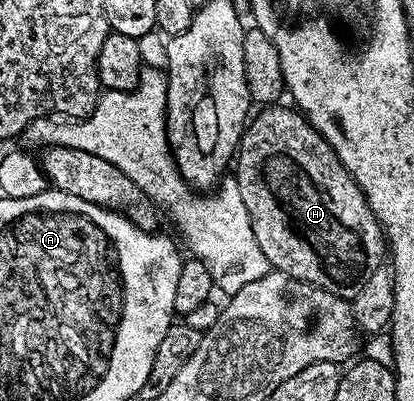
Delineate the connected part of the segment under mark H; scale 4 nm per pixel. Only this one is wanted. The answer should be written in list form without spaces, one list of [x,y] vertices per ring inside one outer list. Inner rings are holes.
[[[264,105],[260,109],[263,111],[248,121],[233,162],[233,176],[241,190],[245,212],[249,212],[253,236],[257,238],[261,252],[265,252],[265,260],[269,260],[272,270],[280,270],[290,278],[333,292],[338,298],[353,300],[365,284],[369,284],[369,276],[384,265],[384,231],[369,208],[367,195],[339,163],[331,145],[298,109],[283,105]]]

